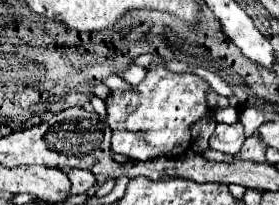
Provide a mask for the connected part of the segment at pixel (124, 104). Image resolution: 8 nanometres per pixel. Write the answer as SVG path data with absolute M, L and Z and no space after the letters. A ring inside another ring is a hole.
M151 63L145 67L145 79L129 91L113 89L105 99L107 123L113 131L113 151L129 155L135 161L155 157L179 157L191 147L191 125L209 115L209 83L199 75L173 73L167 65Z

